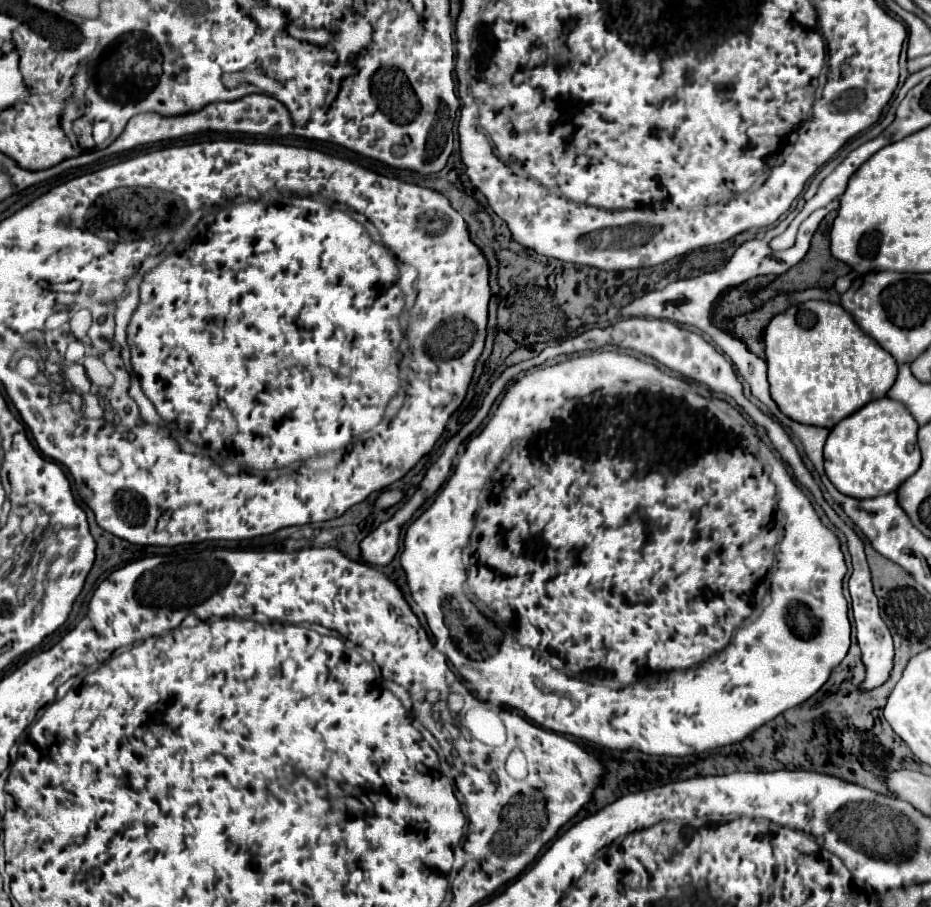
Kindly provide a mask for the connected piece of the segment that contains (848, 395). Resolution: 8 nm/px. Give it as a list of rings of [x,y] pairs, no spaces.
[[[810,300],[790,306],[786,312],[774,316],[766,328],[764,346],[772,400],[788,418],[808,426],[832,430],[840,420],[844,420],[864,404],[884,398],[898,374],[898,364],[892,360],[892,356],[884,348],[880,348],[876,340],[866,336],[842,306],[832,302]]]

